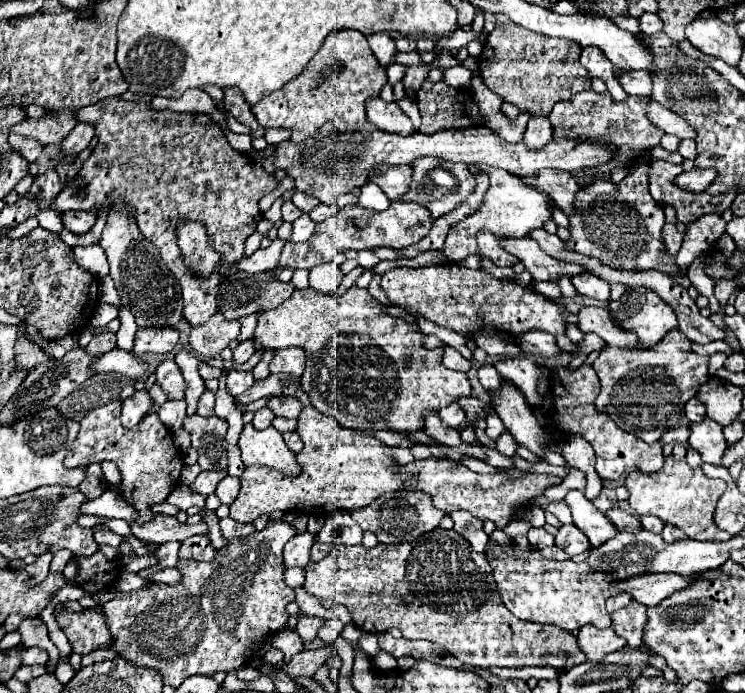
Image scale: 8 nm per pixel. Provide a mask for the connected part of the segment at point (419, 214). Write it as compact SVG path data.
M391 202L387 210L383 212L375 212L375 210L367 210L361 206L345 206L339 208L329 220L317 224L313 236L303 242L303 244L295 244L295 242L285 242L285 248L281 252L279 264L273 270L267 270L269 280L277 278L277 274L285 268L313 268L321 262L331 262L335 258L335 254L345 252L345 250L371 250L371 248L393 248L393 250L403 250L411 244L417 244L419 240L423 240L429 230L431 230L433 220L429 220L429 212L425 212L425 208L421 208L419 204L405 204L405 202Z

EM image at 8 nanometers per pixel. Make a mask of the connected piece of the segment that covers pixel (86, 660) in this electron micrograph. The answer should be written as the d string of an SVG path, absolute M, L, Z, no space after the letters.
M112 648L107 650L96 650L86 656L83 656L81 665L85 667L95 662L101 662L103 660L114 658L116 655L117 652Z

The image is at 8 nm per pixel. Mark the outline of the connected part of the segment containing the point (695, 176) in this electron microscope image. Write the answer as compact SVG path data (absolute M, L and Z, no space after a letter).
M695 168L691 172L683 172L681 176L677 176L677 186L689 192L705 192L713 184L717 174L719 172L715 168Z

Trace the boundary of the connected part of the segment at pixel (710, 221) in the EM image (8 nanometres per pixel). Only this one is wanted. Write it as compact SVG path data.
M707 214L701 216L701 220L695 220L687 226L683 244L675 256L681 270L685 270L697 256L703 256L711 250L709 240L713 240L713 248L717 246L717 240L725 234L725 220L719 214Z

